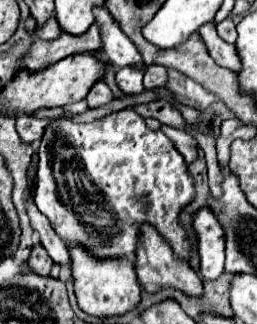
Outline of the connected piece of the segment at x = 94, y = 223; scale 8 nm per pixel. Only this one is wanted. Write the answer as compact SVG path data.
M133 108L109 114L89 124L75 124L67 116L51 120L51 126L41 140L35 206L47 216L49 224L67 248L77 244L99 260L123 256L131 258L141 236L141 226L151 224L171 246L175 258L189 260L191 246L187 242L185 228L179 222L179 212L193 200L195 180L189 174L183 156L161 130L149 130L143 116L139 116Z

